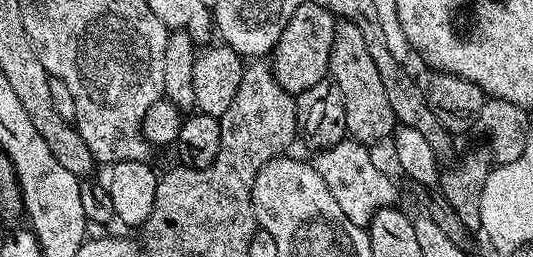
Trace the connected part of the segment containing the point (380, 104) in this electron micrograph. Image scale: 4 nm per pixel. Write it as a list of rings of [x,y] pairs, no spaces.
[[[347,21],[337,22],[328,73],[342,93],[348,135],[365,145],[373,145],[387,135],[389,138],[397,126],[396,118],[390,109],[390,101],[386,101],[386,89],[382,85],[382,77],[378,77],[378,65],[374,65],[374,57],[370,57],[366,37],[362,37],[358,25]]]

